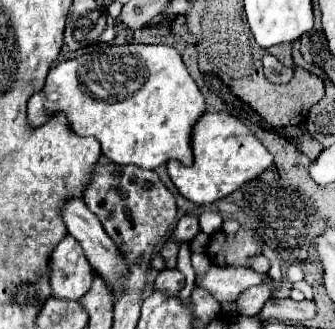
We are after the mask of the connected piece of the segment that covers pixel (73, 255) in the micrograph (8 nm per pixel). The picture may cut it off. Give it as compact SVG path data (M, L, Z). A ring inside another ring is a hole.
M71 234L55 246L47 264L51 296L55 296L55 300L79 300L91 288L93 268Z

